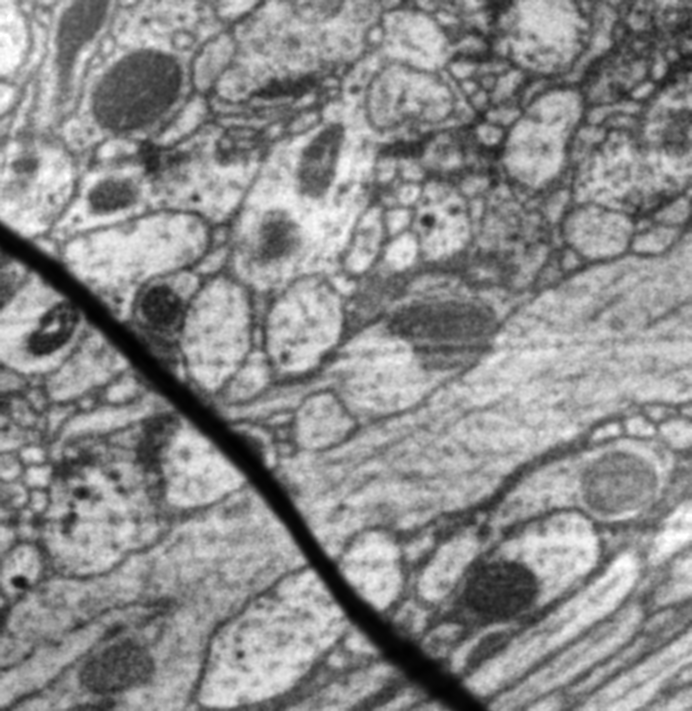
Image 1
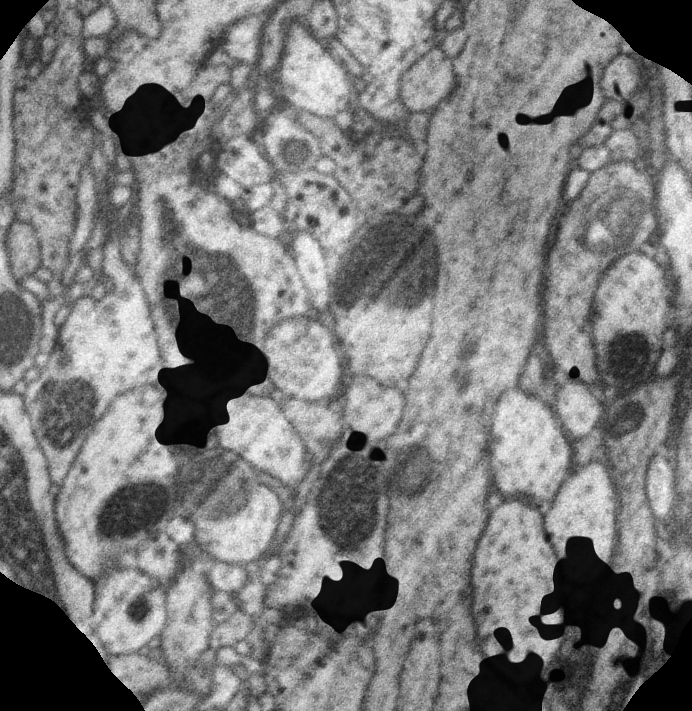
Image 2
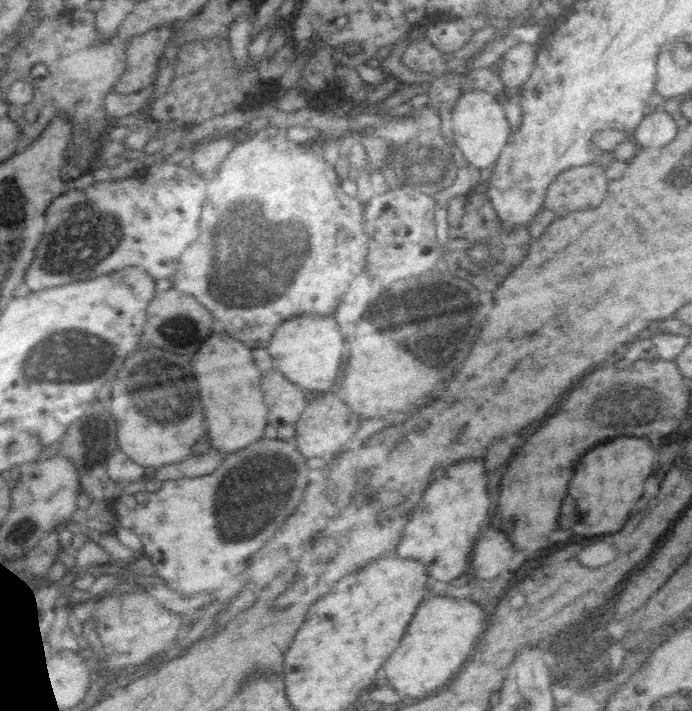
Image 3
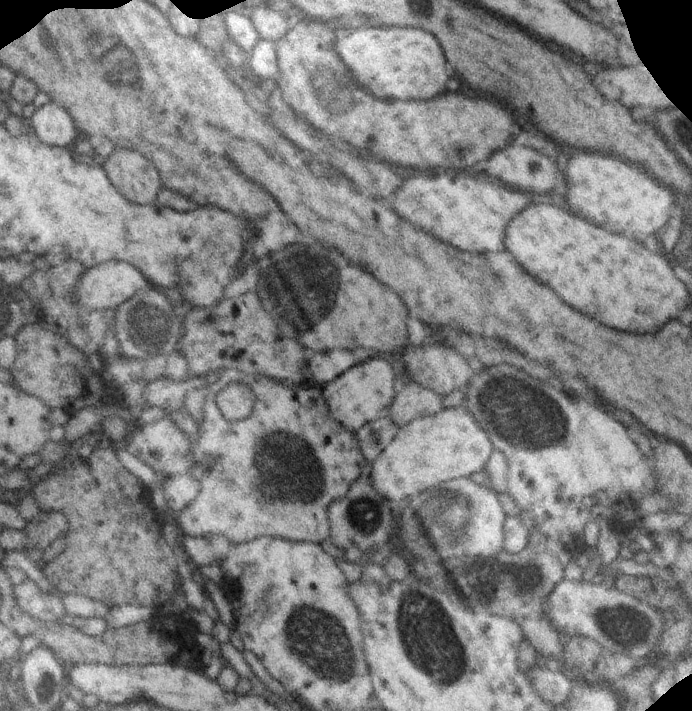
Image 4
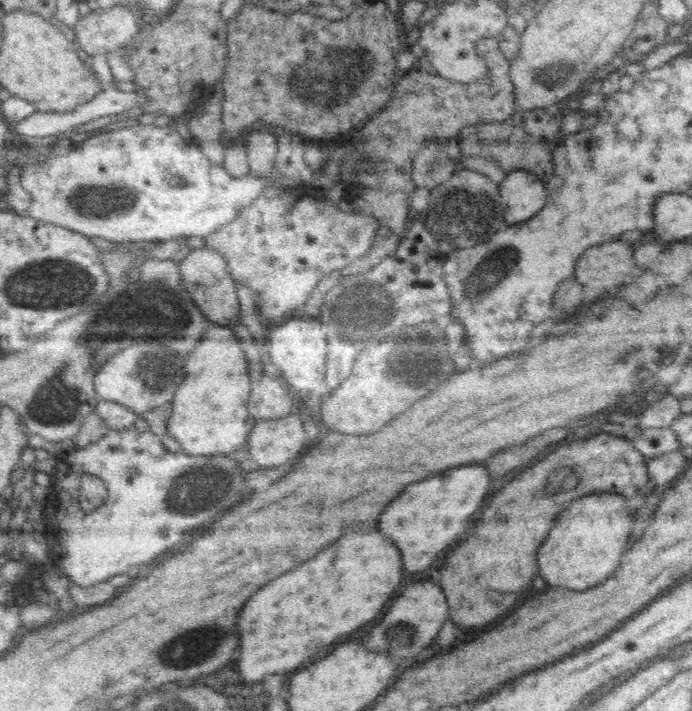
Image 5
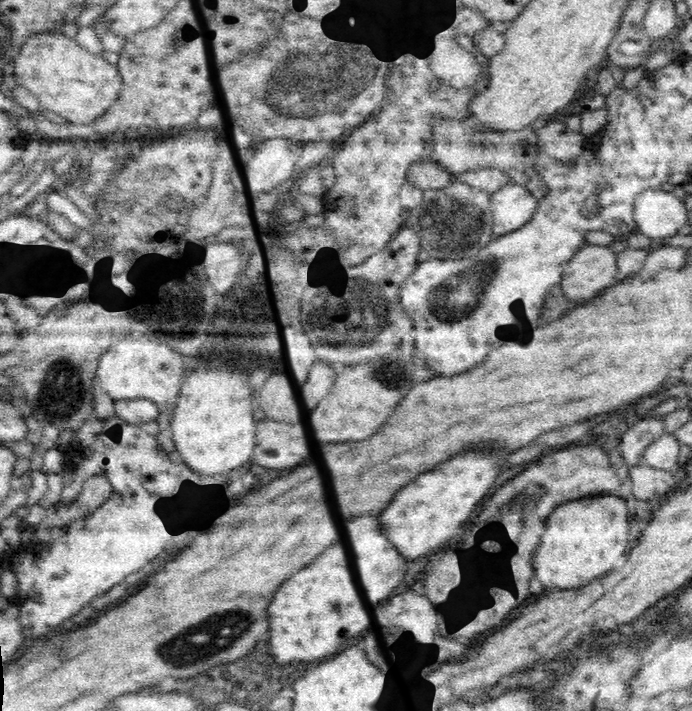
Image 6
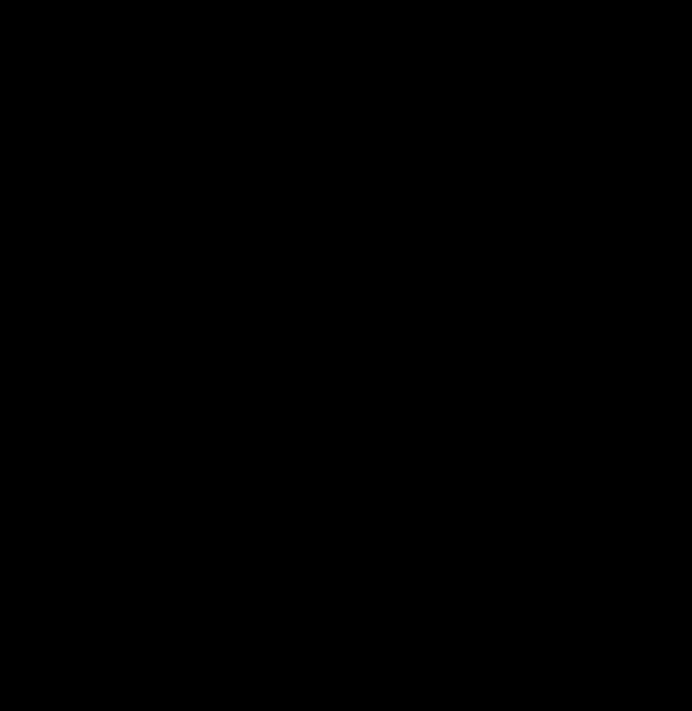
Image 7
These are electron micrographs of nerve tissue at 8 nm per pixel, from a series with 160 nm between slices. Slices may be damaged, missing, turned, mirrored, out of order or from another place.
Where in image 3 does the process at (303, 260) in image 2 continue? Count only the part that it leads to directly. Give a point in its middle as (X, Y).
(358, 299)

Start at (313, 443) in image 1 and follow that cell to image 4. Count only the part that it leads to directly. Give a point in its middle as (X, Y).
(439, 367)

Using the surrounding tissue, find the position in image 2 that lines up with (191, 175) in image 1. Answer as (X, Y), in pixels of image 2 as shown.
(107, 340)

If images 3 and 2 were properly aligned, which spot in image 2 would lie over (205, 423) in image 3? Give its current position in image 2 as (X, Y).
(272, 493)

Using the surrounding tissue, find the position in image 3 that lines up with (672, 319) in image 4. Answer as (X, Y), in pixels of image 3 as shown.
(293, 680)

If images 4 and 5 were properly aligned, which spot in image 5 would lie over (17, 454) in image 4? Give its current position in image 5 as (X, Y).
(423, 21)

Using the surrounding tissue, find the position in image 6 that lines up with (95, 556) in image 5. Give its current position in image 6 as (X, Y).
(105, 553)

